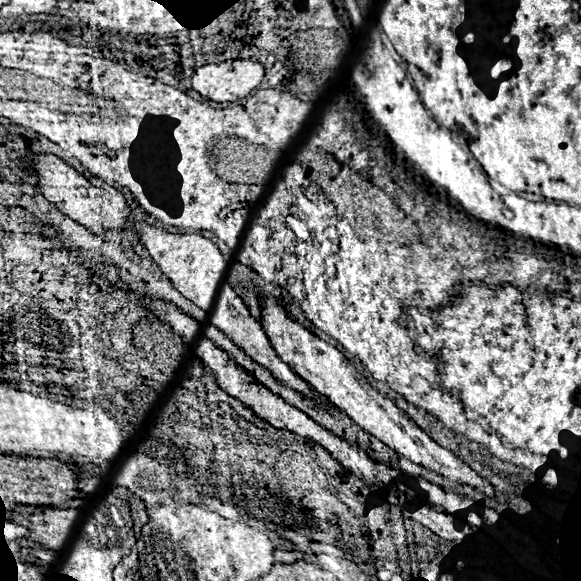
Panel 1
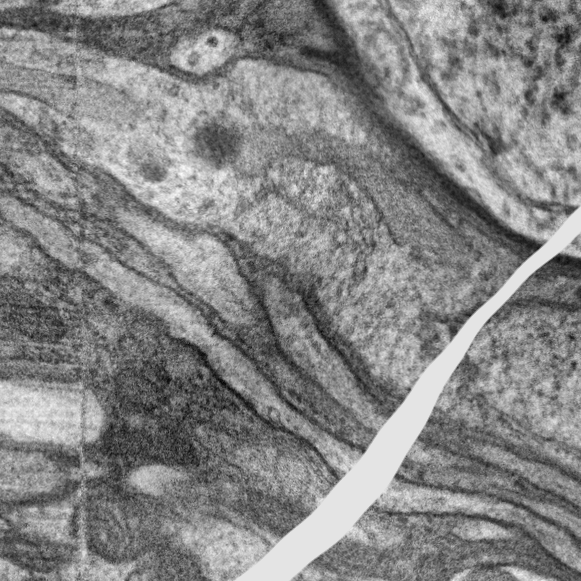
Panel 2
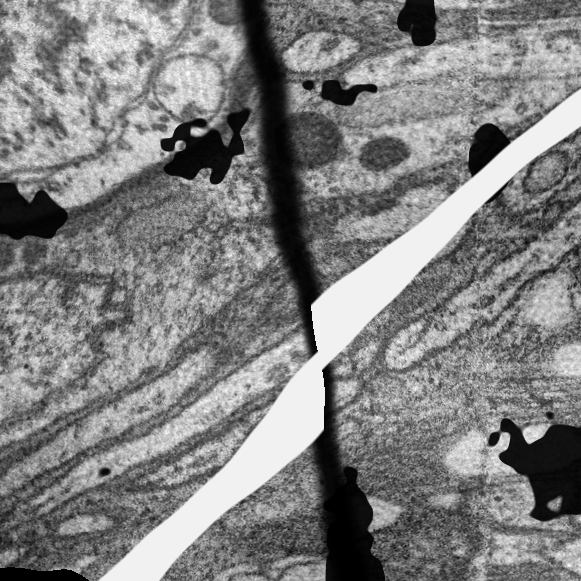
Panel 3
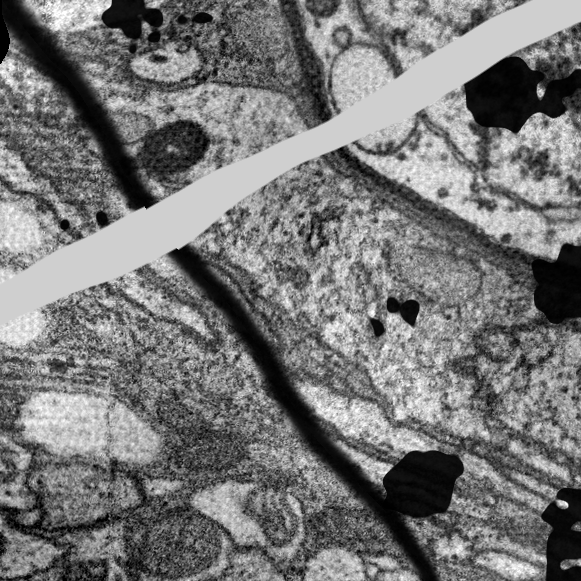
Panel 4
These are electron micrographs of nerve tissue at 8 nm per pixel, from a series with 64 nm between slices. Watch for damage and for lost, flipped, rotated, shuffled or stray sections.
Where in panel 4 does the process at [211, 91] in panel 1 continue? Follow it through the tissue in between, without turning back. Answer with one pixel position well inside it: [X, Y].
[172, 63]

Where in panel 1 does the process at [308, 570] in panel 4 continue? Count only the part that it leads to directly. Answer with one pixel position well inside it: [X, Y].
[297, 579]

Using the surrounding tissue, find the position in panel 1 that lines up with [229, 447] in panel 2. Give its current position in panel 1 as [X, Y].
[222, 446]

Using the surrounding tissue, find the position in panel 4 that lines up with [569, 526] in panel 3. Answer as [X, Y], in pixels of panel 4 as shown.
[33, 524]

